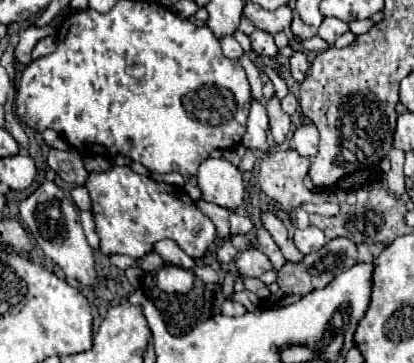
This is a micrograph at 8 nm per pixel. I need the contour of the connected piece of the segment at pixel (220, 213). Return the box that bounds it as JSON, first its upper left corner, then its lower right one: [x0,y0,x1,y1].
[197,199,229,239]

